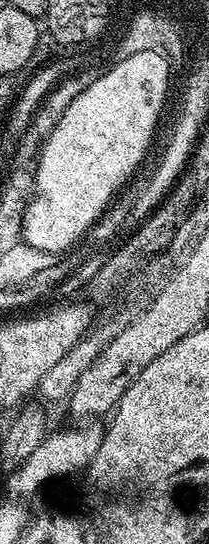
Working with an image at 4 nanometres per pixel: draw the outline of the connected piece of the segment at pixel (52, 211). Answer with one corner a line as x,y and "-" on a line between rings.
136,55
135,59
129,59
127,63
121,64
120,67
116,68
116,71
111,71
106,78
99,80
99,83
96,83
96,85
90,89
83,90
83,92
72,101
70,107
62,114
62,119
58,121
58,125
54,126
54,131
50,133
49,139
46,141
44,148
41,149
40,157
36,163
34,184
36,196
29,198
27,207
24,210
23,242
27,243
35,250
44,251
48,257
60,255
63,251
70,250
71,247
99,221
100,214
108,207
108,202
110,202
116,194
115,199
121,194
120,186
139,169
140,162
147,157
148,146
151,145
152,138
156,135
156,126
159,125
160,119
162,119
162,116
165,114
163,109
160,108
161,99
163,99
164,95
164,83
162,75
160,74
161,69
162,65
156,60
156,56
141,59
140,56

